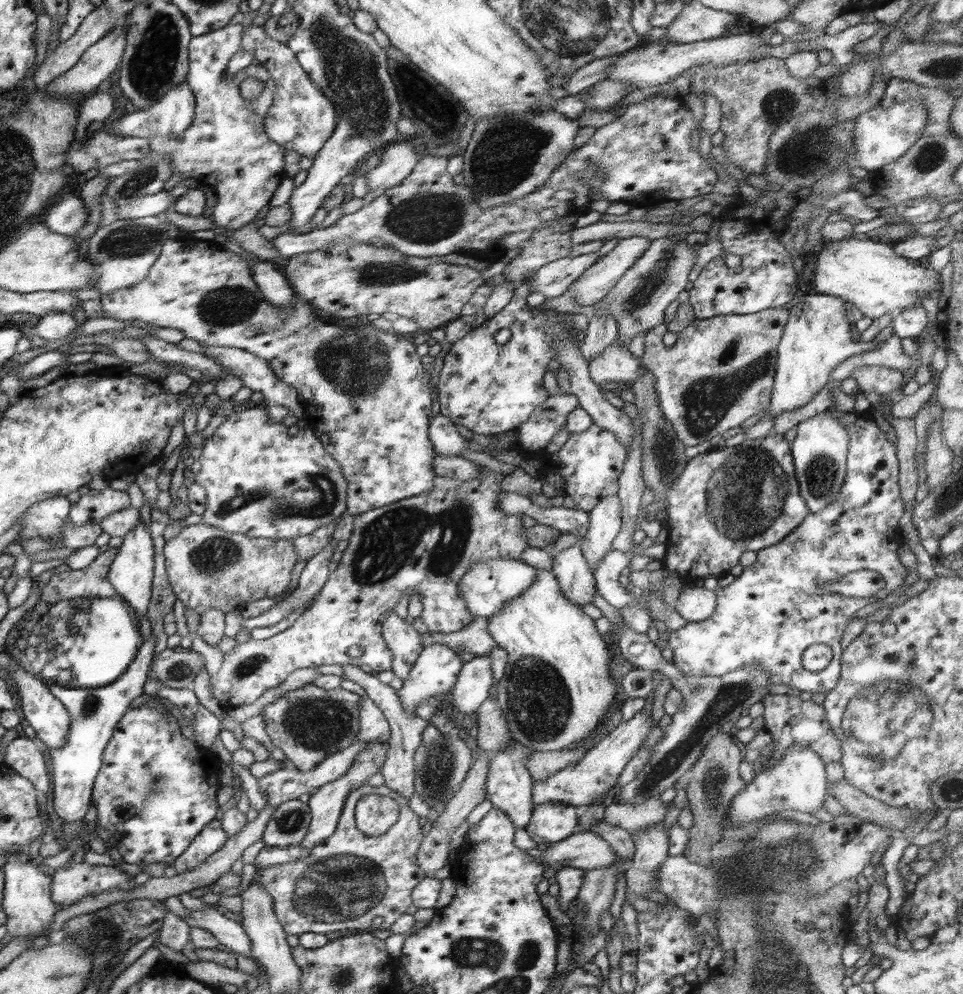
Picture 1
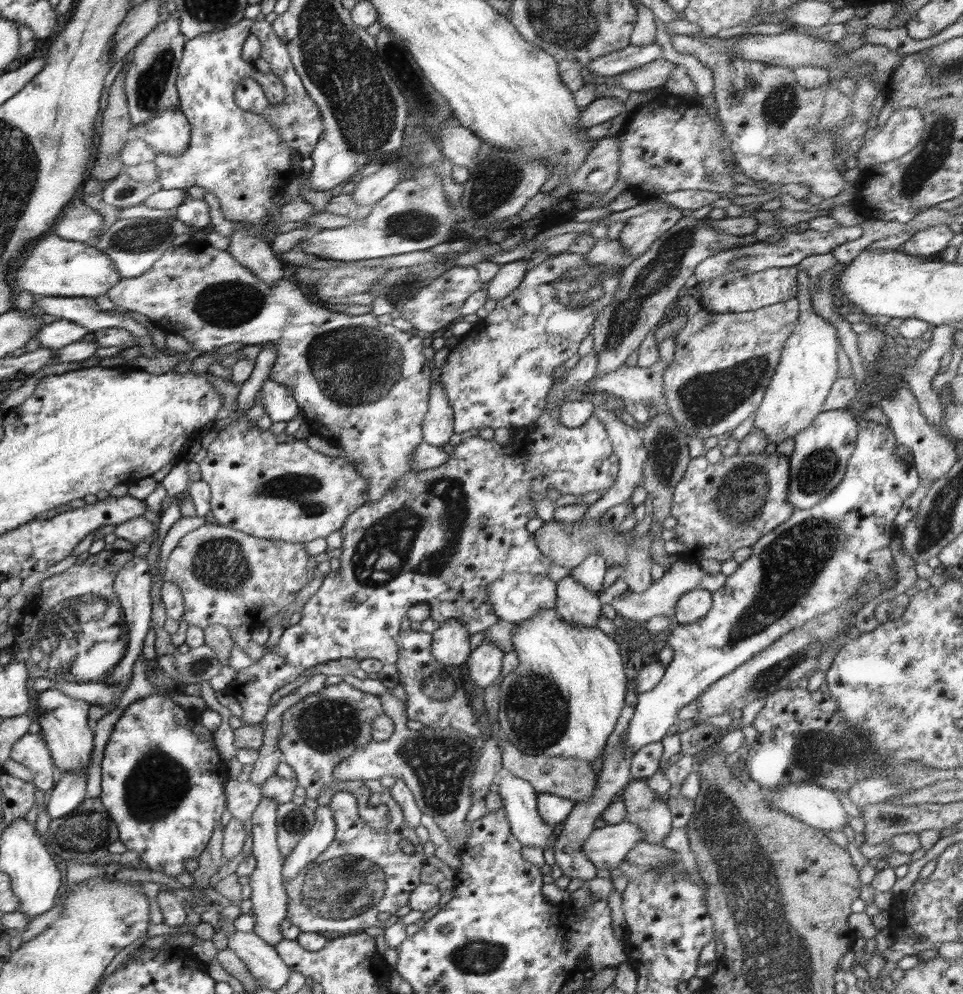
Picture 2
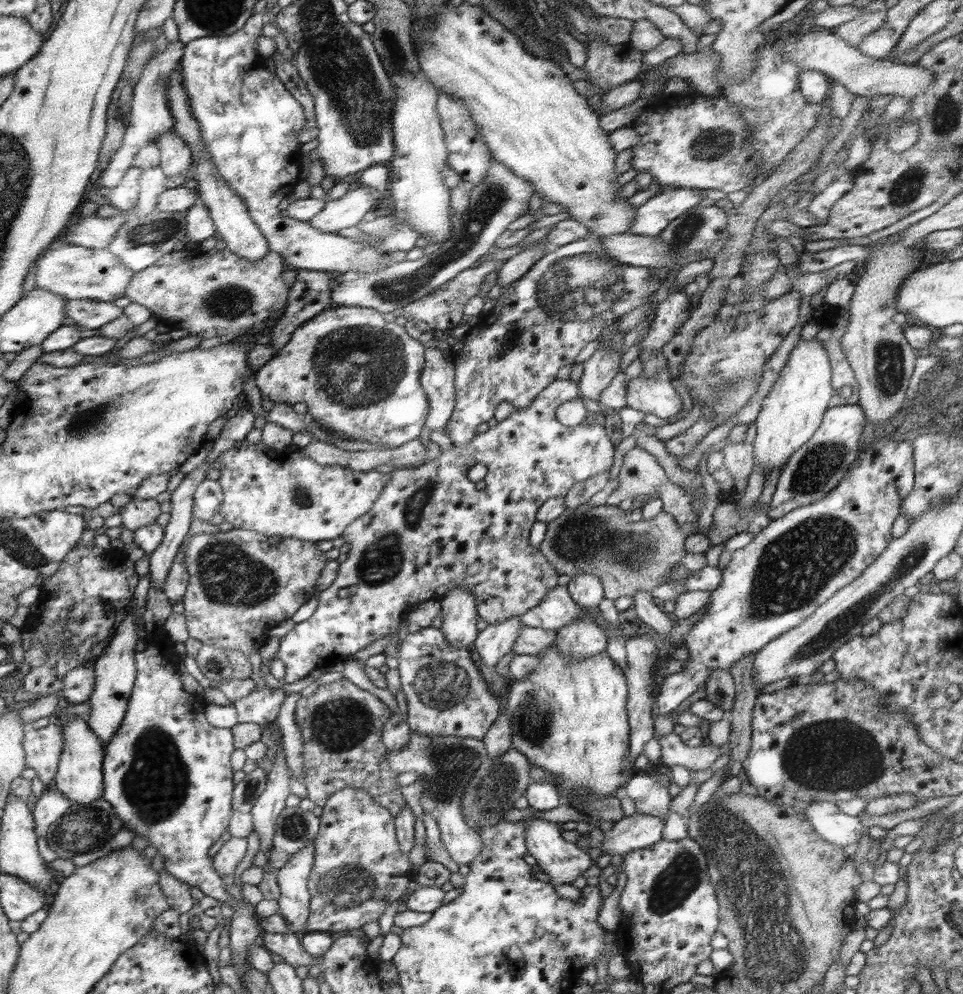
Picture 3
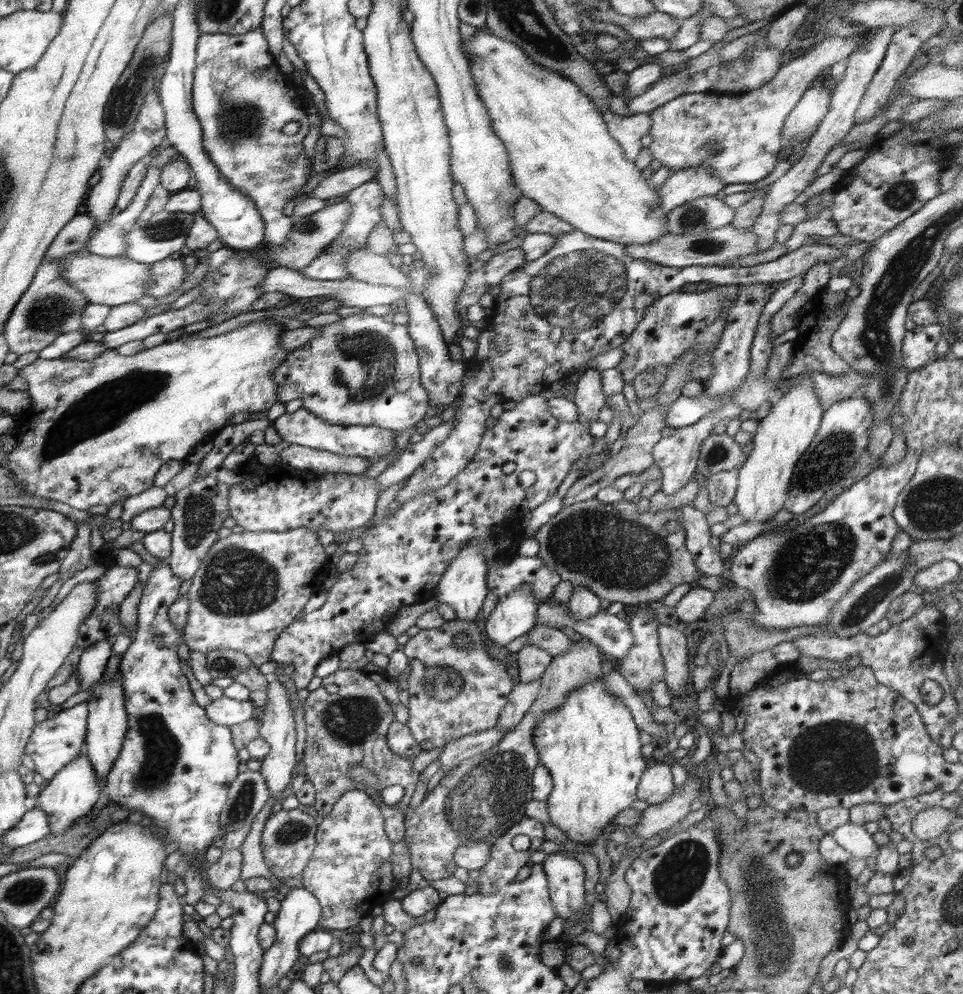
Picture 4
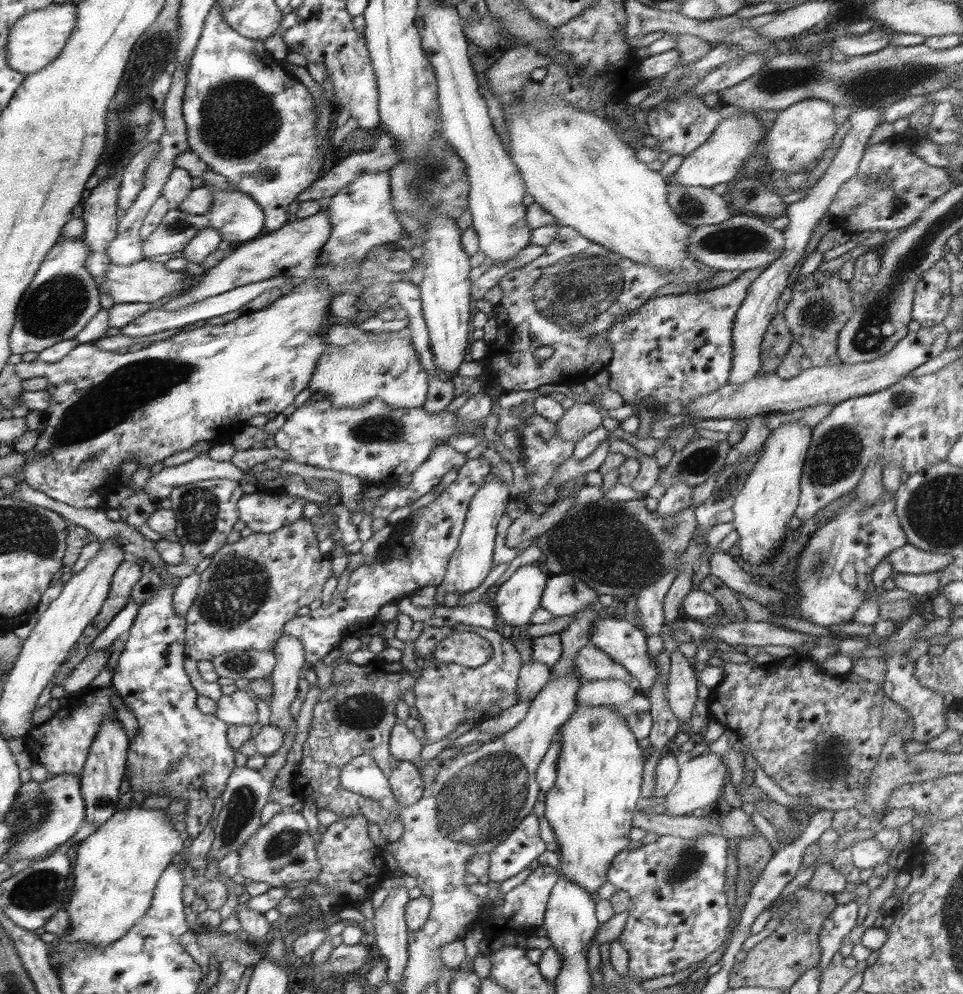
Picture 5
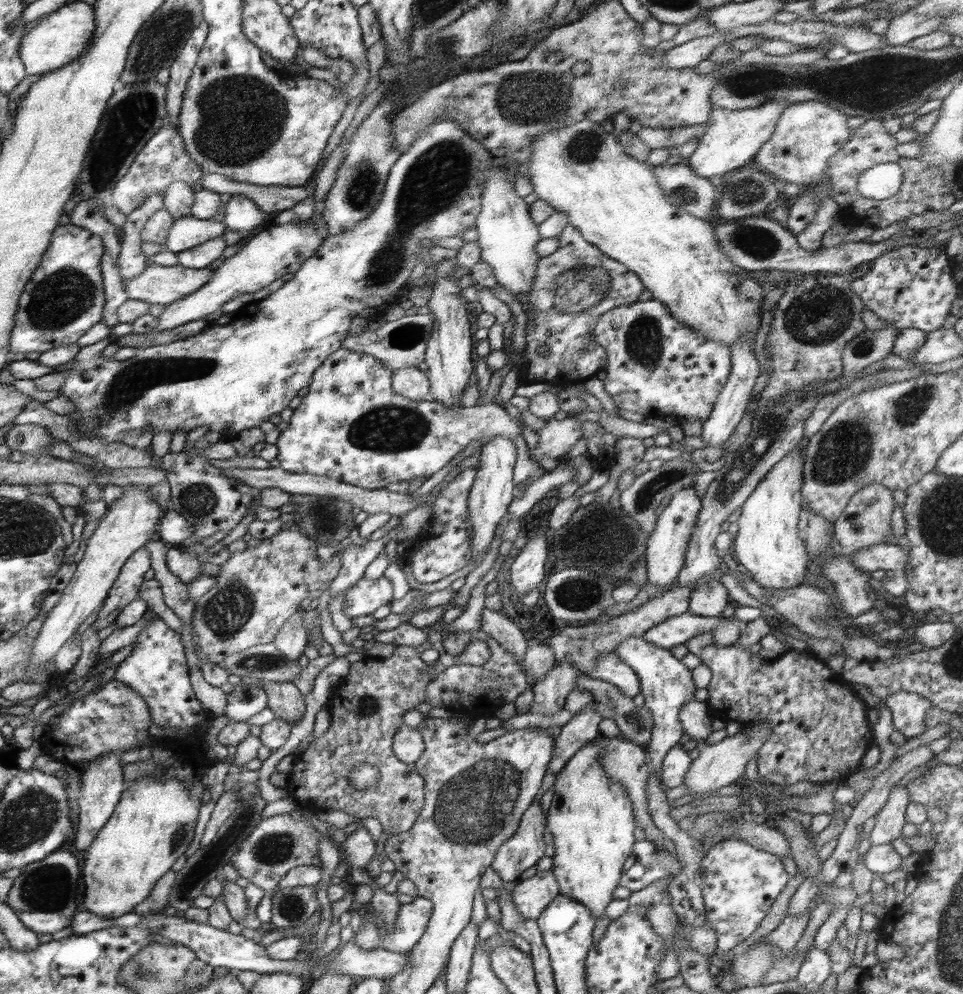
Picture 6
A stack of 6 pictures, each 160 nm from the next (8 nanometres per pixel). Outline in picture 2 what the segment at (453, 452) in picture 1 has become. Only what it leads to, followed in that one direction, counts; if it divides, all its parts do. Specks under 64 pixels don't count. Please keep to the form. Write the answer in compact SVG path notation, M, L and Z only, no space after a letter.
M439 379L430 387L429 406L422 424L424 442L438 448L450 442L455 434L453 420L453 410Z

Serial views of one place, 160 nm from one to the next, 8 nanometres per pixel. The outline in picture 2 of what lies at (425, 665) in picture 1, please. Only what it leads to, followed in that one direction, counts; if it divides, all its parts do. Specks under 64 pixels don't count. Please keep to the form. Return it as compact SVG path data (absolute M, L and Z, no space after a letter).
M450 619L433 632L431 651L442 669L460 669L467 661L471 632L460 619Z

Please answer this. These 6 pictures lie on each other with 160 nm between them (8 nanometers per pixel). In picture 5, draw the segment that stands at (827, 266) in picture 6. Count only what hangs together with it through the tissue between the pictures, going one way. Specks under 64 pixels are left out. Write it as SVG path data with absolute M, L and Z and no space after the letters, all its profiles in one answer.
M734 214L719 223L697 226L689 238L689 251L700 262L714 270L748 271L770 265L781 256L785 247L783 231L757 215Z

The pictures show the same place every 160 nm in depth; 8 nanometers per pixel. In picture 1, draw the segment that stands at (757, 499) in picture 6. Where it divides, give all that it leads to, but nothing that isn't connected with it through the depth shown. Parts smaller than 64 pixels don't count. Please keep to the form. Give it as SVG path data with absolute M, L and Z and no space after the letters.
M809 292L801 301L789 308L789 319L783 330L783 337L777 348L774 390L770 406L764 412L748 418L740 427L748 430L760 419L770 415L774 419L780 413L804 407L816 397L831 380L832 371L844 360L852 356L869 354L882 345L874 339L869 342L852 341L849 319L849 303L830 294Z

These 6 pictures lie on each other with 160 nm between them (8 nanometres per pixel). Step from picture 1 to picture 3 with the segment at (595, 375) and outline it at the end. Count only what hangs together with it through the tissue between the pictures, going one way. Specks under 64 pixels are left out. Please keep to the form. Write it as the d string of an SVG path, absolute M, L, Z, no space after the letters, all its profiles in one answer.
M669 366L664 367L653 380L639 376L634 380L626 380L626 402L628 407L641 410L646 415L654 414L662 420L670 420L682 410L682 400L673 386Z

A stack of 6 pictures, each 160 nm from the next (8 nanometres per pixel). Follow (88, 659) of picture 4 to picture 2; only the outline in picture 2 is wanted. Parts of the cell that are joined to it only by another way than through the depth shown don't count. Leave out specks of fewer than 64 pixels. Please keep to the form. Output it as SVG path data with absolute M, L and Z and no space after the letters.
M52 688L40 692L38 695L38 723L40 723L40 734L47 739L47 745L55 757L56 766L60 767L62 773L77 772L90 766L92 753L94 752L94 735L88 721L88 702L76 700L65 695L60 689Z

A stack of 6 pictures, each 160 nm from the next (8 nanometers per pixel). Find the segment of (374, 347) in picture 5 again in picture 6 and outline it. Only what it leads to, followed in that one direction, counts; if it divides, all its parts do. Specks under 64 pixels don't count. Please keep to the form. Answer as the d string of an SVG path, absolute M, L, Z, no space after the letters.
M408 366L393 370L391 388L412 401L431 401L430 383L424 366Z

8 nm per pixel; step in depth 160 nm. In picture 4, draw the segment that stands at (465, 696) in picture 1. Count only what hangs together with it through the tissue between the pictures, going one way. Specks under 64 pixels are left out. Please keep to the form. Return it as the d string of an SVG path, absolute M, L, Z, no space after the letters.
M520 585L500 599L484 624L484 634L498 646L506 646L512 639L527 634L535 627L539 604L528 585Z

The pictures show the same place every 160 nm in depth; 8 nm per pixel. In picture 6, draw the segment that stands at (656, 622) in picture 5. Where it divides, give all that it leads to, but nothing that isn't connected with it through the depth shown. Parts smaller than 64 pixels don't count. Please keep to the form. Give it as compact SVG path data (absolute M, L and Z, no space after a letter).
M682 490L675 492L672 499L656 521L654 532L647 540L645 561L647 564L647 582L658 586L668 586L677 579L685 563L685 554L689 539L697 524L697 516L701 509L701 499L695 490Z

